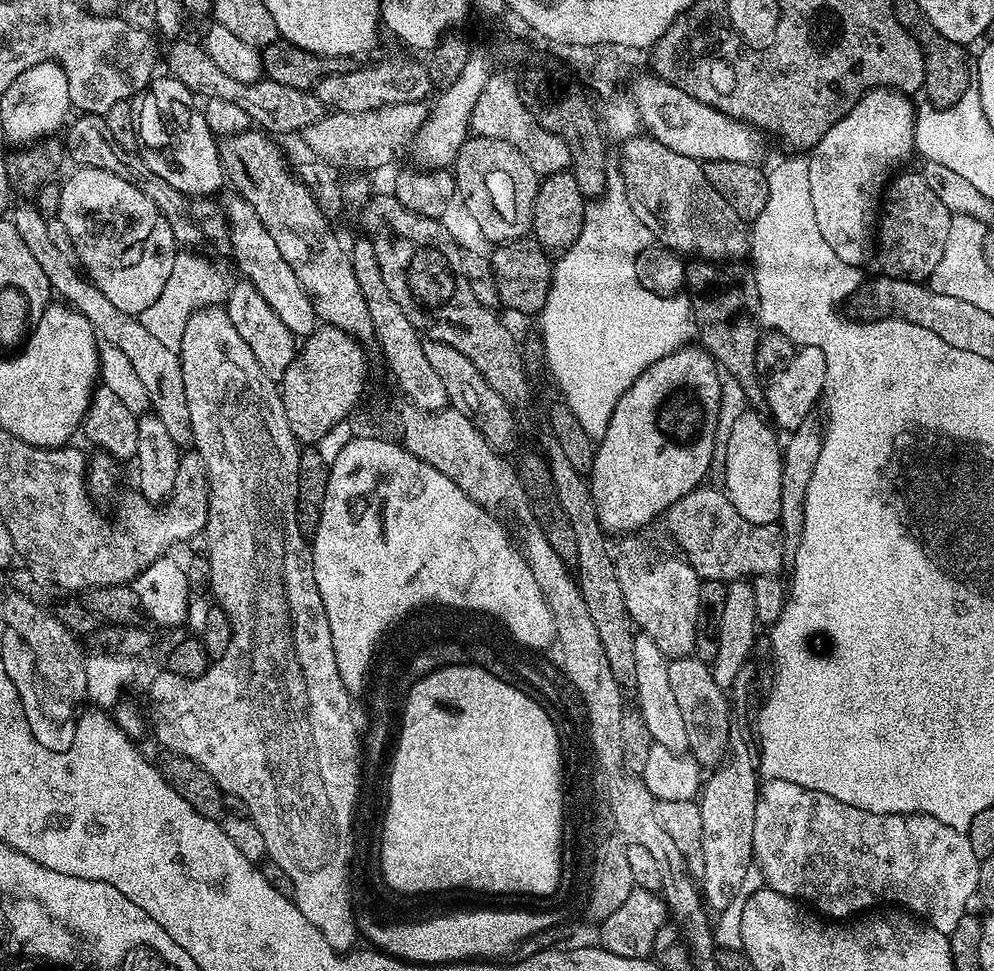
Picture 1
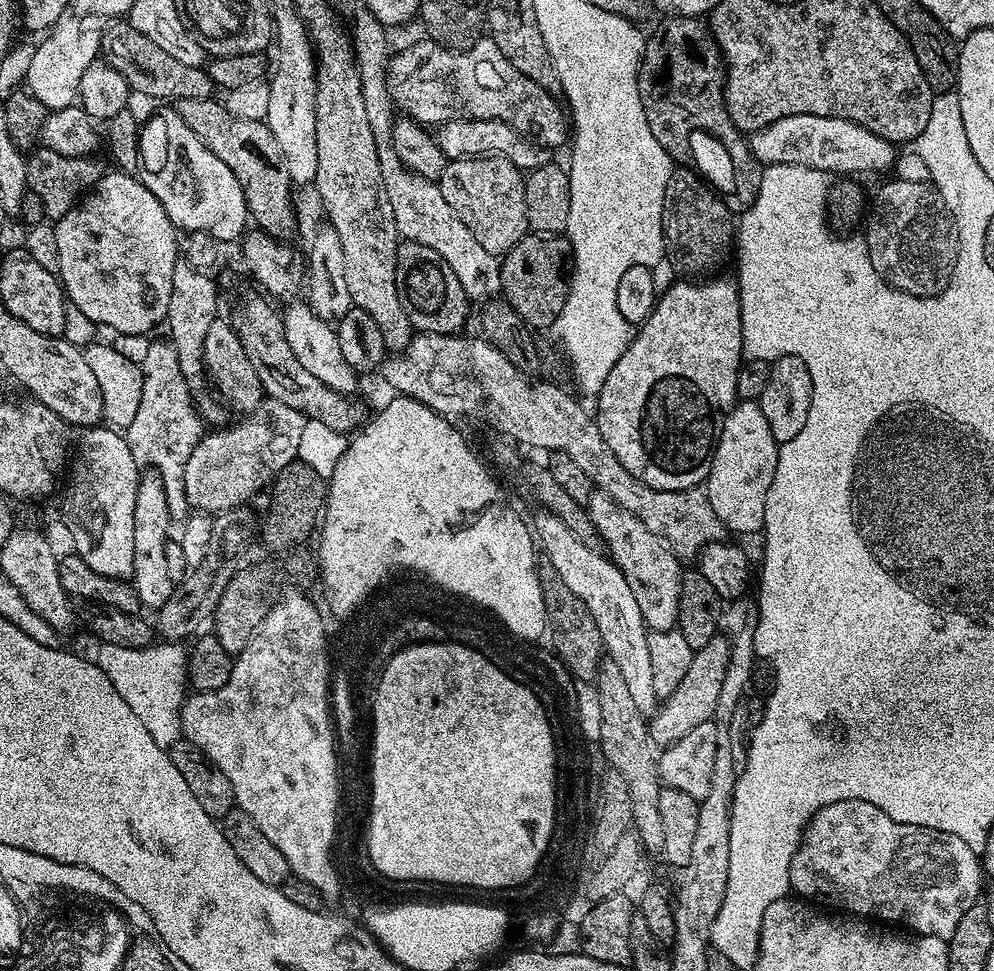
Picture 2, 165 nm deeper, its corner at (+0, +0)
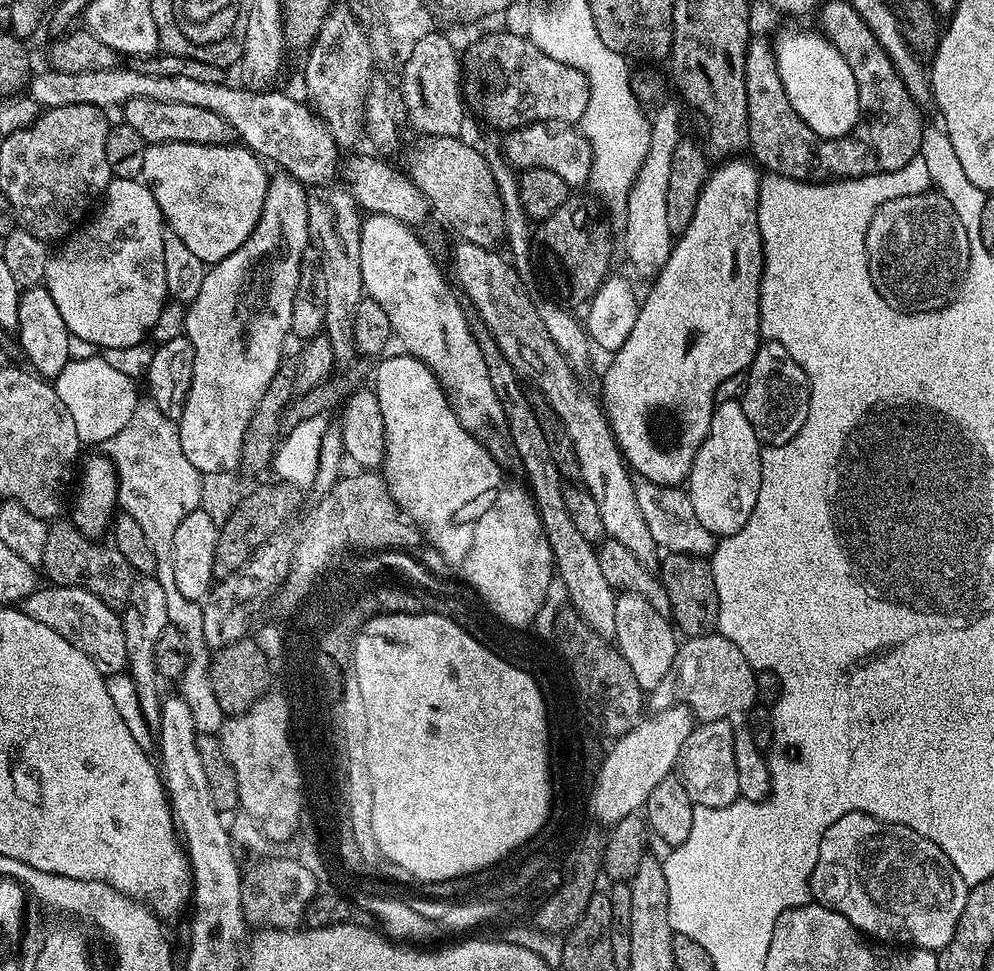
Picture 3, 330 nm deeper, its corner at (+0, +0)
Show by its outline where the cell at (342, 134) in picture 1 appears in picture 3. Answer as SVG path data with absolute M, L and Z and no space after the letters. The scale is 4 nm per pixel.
M541 122L526 124L523 128L514 128L502 140L502 155L516 170L541 168L558 174L562 182L570 186L588 184L592 173L592 147L579 127L570 124Z

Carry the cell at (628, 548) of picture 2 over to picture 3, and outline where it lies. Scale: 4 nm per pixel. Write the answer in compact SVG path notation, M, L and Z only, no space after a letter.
M463 242L457 245L452 252L451 275L454 280L456 275L455 283L458 288L460 283L461 288L459 291L466 300L468 295L469 305L472 303L476 307L484 323L481 325L496 339L506 362L510 362L510 366L514 366L516 373L529 385L544 394L555 413L562 418L580 463L583 487L587 488L594 502L598 502L598 514L602 514L605 533L611 539L622 542L622 546L626 546L634 558L651 565L658 556L654 534L650 534L650 526L646 526L646 518L638 508L633 473L616 443L616 436L612 433L601 401L584 392L580 385L581 377L568 364L567 358L554 344L554 339L546 332L539 317L537 301L532 301L528 293L529 285L516 273L513 265L507 259L504 261L492 248Z

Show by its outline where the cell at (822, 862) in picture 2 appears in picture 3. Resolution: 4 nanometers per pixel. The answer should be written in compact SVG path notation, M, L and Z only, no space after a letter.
M865 812L842 814L818 846L818 862L812 875L812 896L815 903L842 914L865 937L876 942L891 942L896 946L914 948L944 948L962 918L970 885L946 858L946 854L930 838L922 838L914 830L901 824L887 824Z

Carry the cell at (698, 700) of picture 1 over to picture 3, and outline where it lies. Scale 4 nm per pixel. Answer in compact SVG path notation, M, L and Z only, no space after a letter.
M622 592L614 606L614 630L614 646L626 658L626 666L630 666L634 678L638 678L638 686L645 690L656 688L672 668L678 647L678 632L669 617L658 614L646 597Z

